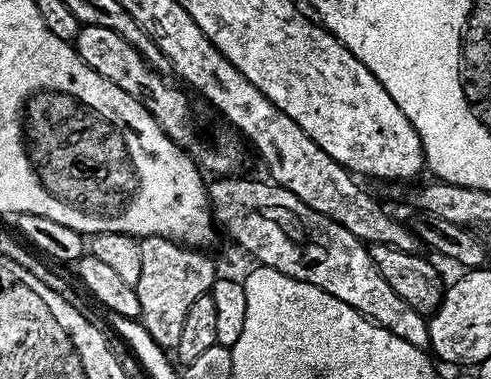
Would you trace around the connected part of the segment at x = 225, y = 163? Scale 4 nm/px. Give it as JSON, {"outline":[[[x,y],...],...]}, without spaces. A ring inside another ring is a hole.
{"outline":[[[88,23],[78,28],[78,35],[73,39],[72,46],[78,52],[78,56],[84,60],[100,77],[108,77],[124,93],[132,93],[152,113],[152,117],[168,133],[186,154],[193,157],[195,163],[203,172],[214,177],[234,177],[239,174],[242,167],[242,143],[239,132],[229,126],[221,125],[211,135],[206,135],[202,127],[198,127],[198,115],[194,112],[194,103],[185,95],[187,92],[181,86],[173,87],[161,79],[159,72],[146,62],[144,56],[129,43],[120,33],[108,29],[104,25]],[[239,139],[239,140],[238,140]],[[242,142],[242,143],[241,143]]]}

